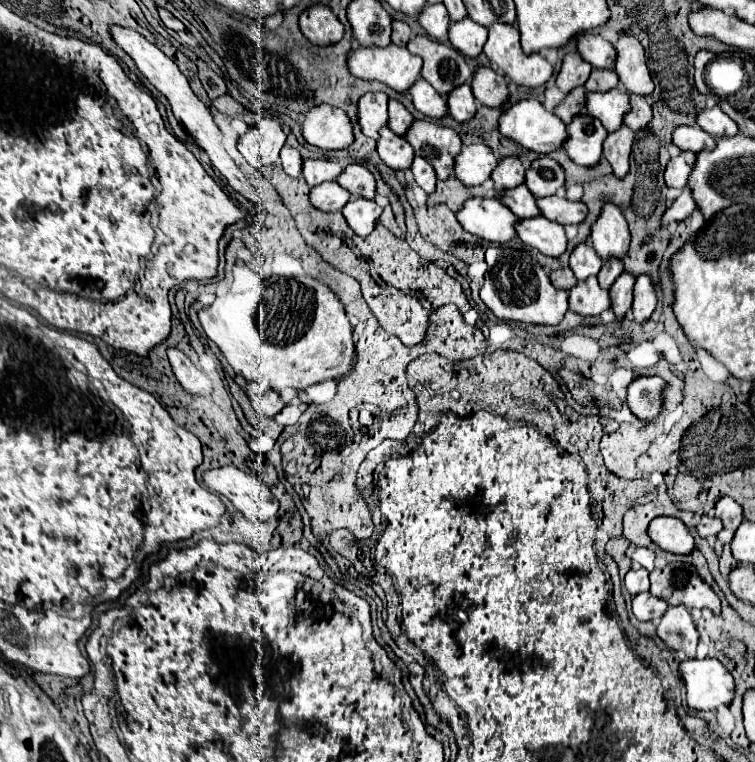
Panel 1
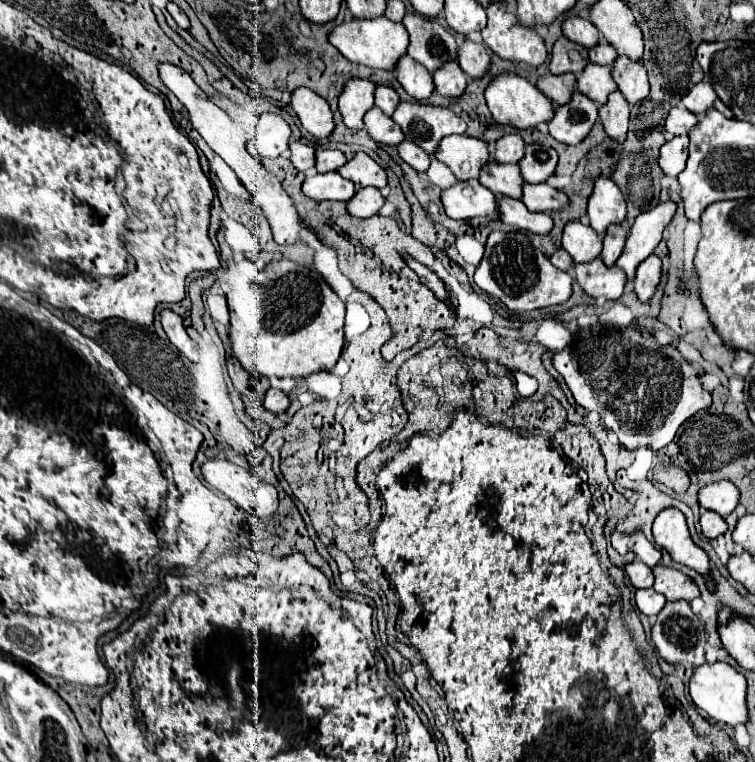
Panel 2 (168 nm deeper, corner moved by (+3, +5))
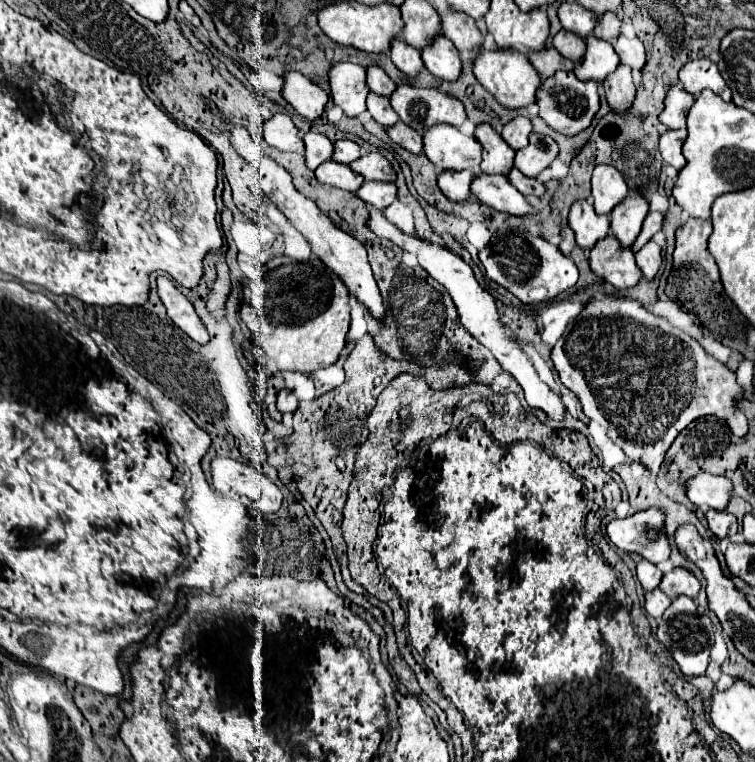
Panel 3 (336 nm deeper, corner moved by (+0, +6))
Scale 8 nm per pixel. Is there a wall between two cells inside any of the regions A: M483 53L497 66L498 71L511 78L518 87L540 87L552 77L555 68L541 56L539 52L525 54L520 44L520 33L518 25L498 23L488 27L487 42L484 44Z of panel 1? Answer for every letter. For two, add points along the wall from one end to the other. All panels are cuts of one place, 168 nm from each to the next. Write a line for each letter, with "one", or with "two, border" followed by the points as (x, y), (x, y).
A: one

